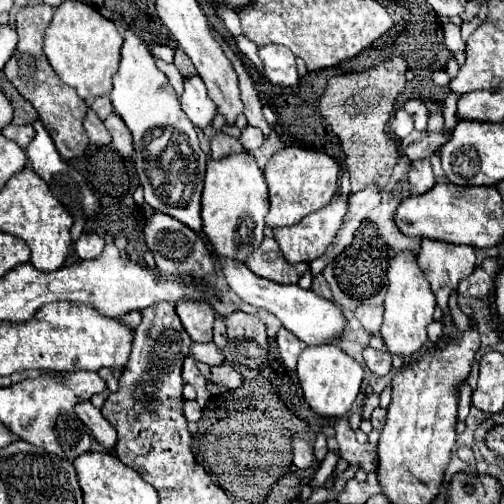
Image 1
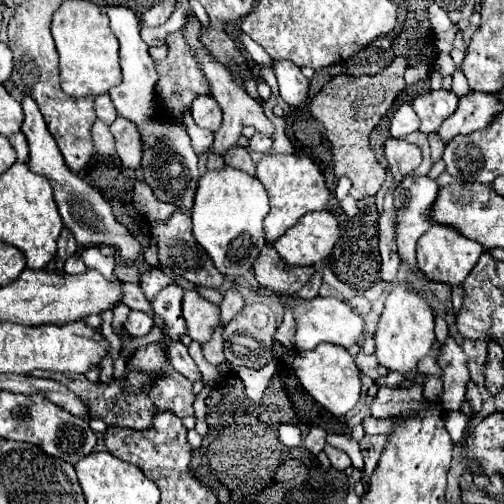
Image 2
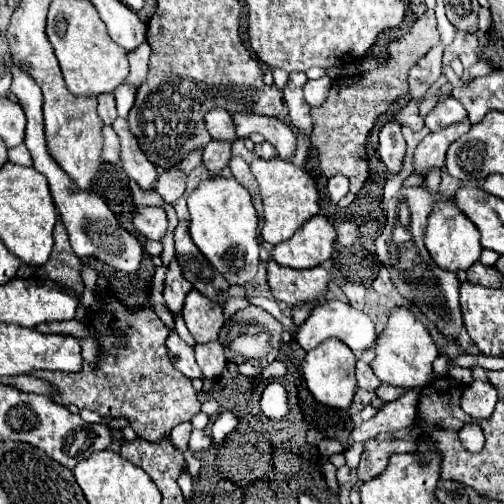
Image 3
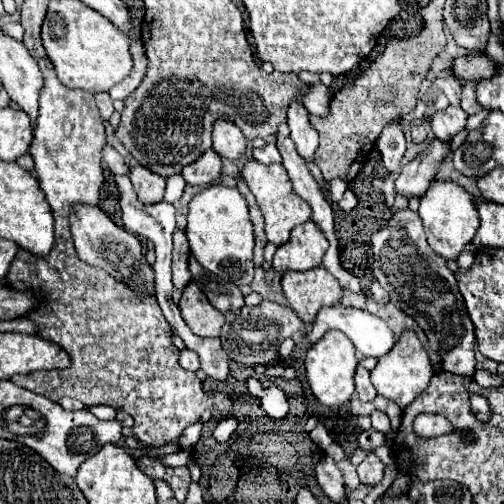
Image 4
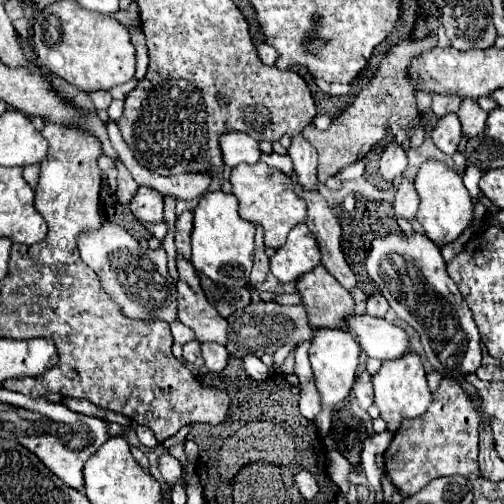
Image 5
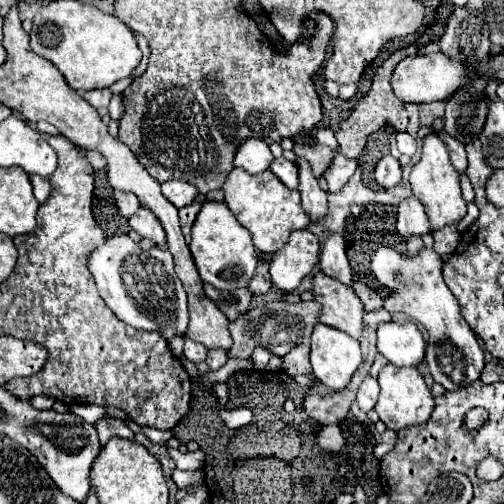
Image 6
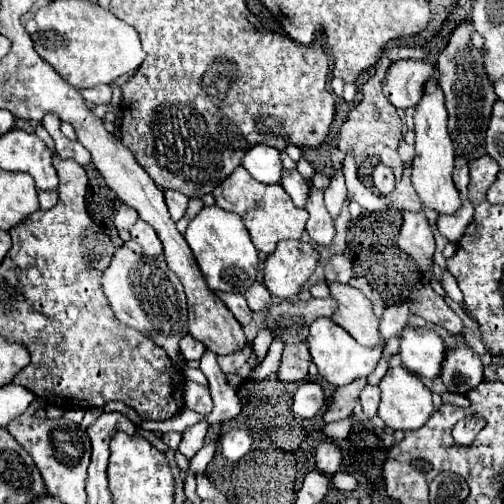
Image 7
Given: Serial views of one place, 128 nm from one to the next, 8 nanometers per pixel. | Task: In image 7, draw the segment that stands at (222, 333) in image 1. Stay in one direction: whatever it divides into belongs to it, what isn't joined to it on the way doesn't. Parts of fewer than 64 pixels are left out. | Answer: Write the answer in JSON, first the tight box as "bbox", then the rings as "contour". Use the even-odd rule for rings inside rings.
{"bbox":[184,206,258,292],"contour":[[[218,206],[202,208],[188,224],[184,240],[194,252],[206,284],[214,292],[246,292],[256,282],[258,250],[254,248],[250,234],[238,214],[220,210]]]}

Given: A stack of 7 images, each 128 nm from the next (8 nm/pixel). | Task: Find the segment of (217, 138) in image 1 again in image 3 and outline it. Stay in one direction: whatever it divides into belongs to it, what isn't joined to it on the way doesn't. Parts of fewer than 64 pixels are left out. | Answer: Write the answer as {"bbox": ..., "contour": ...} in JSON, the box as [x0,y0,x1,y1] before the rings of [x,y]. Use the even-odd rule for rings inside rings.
{"bbox":[230,158,264,244],"contour":[[[232,158],[230,160],[230,170],[232,170],[232,176],[250,192],[252,196],[252,202],[254,202],[254,208],[256,208],[256,214],[260,218],[258,222],[258,244],[262,244],[262,226],[264,226],[264,212],[262,212],[262,200],[260,200],[260,192],[258,192],[258,184],[254,180],[254,176],[250,174],[250,166],[242,160],[242,158]]]}

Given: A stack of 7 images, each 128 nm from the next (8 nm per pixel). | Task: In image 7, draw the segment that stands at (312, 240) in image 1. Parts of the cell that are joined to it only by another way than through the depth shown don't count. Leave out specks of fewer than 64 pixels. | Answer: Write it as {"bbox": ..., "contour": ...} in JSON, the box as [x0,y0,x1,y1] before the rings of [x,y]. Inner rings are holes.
{"bbox":[264,240,318,298],"contour":[[[282,240],[276,250],[266,258],[266,268],[264,268],[264,286],[272,296],[278,298],[292,298],[300,292],[300,288],[306,284],[310,274],[314,272],[318,264],[318,250],[302,240]]]}

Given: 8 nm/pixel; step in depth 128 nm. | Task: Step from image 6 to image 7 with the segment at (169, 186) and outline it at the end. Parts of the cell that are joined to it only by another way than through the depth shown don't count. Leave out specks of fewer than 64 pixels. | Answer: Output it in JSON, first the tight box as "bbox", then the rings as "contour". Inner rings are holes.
{"bbox":[164,190,188,222],"contour":[[[166,190],[164,196],[166,196],[166,206],[168,206],[168,212],[170,212],[170,218],[172,218],[174,222],[178,222],[178,220],[184,216],[184,212],[186,212],[188,198],[186,198],[184,194],[172,192],[172,190]]]}

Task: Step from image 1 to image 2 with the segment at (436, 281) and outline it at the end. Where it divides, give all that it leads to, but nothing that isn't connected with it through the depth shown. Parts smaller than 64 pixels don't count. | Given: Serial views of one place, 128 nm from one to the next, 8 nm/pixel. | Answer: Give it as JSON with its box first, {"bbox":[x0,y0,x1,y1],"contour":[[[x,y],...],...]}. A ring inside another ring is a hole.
{"bbox":[416,224,484,410],"contour":[[[434,224],[424,236],[420,236],[416,252],[418,252],[418,266],[428,278],[446,284],[462,284],[464,278],[470,274],[472,266],[482,256],[484,248],[476,240],[468,240],[466,236],[456,232],[456,228],[452,226]],[[448,338],[446,346],[438,358],[438,364],[444,372],[444,396],[442,404],[446,410],[458,410],[466,396],[466,384],[470,380],[468,368],[466,368],[466,354],[462,348]]]}

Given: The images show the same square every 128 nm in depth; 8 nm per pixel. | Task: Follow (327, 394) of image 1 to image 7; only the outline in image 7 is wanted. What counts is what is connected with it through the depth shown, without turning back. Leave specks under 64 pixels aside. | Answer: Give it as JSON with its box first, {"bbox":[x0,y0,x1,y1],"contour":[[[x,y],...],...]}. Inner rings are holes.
{"bbox":[308,304,409,386],"contour":[[[395,304],[386,307],[380,320],[380,333],[384,341],[399,333],[408,322],[409,307],[407,304]],[[316,318],[310,326],[308,334],[308,346],[312,354],[312,362],[318,366],[318,372],[324,380],[328,380],[334,386],[346,386],[356,378],[366,378],[382,358],[380,348],[364,348],[360,346],[342,326],[332,322],[330,318]]]}

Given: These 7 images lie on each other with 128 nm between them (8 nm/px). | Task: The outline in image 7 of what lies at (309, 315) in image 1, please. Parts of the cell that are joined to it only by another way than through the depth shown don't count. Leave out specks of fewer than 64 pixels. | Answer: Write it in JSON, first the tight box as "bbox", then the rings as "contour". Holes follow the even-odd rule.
{"bbox":[400,326,446,378],"contour":[[[406,326],[400,336],[400,356],[404,366],[422,378],[438,378],[446,360],[444,340],[430,328],[410,326]]]}

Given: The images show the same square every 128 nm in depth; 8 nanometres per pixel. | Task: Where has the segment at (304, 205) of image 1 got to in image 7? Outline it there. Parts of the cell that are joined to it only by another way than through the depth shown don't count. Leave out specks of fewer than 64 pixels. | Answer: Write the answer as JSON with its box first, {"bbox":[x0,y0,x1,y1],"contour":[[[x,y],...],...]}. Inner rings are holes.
{"bbox":[212,166,308,254],"contour":[[[240,166],[232,172],[232,176],[228,176],[220,186],[216,186],[212,194],[216,198],[218,208],[242,216],[254,246],[264,254],[272,254],[280,240],[300,240],[302,238],[308,212],[302,208],[296,208],[280,184],[256,182],[248,174],[248,170]]]}

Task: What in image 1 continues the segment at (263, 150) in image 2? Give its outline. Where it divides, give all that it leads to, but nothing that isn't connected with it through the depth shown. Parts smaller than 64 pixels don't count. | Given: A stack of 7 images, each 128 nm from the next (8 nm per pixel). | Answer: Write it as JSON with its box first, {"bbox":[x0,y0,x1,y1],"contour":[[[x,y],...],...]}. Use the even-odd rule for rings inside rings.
{"bbox":[240,126,266,152],"contour":[[[248,126],[246,130],[242,130],[242,136],[240,136],[240,142],[248,152],[258,150],[264,144],[264,140],[266,140],[264,132],[260,128],[254,128],[254,126]]]}

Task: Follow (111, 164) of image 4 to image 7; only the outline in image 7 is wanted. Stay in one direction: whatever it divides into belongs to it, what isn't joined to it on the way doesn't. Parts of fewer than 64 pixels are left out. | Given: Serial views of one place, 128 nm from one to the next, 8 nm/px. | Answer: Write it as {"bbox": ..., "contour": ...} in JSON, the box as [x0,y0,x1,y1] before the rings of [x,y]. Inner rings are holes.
{"bbox":[114,204,138,230],"contour":[[[122,204],[120,210],[118,210],[118,214],[116,214],[116,218],[114,218],[114,226],[116,226],[118,230],[128,230],[128,228],[132,228],[136,222],[138,222],[136,210],[132,210],[132,208],[128,208],[126,204]]]}

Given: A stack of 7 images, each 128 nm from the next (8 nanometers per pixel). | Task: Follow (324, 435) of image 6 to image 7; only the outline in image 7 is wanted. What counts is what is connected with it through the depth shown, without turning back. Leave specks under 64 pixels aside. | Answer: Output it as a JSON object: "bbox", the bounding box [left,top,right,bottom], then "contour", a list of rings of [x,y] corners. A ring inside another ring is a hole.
{"bbox":[324,416,352,440],"contour":[[[352,416],[342,418],[342,420],[336,420],[336,422],[332,422],[332,424],[326,424],[324,434],[326,434],[330,440],[338,440],[338,438],[346,438],[346,436],[350,434],[350,428],[352,428]]]}

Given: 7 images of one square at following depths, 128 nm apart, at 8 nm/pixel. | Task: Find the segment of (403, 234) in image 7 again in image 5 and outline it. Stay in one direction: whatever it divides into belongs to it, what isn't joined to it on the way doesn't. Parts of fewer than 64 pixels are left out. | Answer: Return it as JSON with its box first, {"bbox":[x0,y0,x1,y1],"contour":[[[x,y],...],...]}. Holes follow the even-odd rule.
{"bbox":[394,180,420,222],"contour":[[[402,180],[400,186],[398,186],[398,192],[396,192],[396,202],[394,202],[394,210],[396,210],[396,216],[412,222],[416,218],[416,212],[418,212],[418,206],[420,206],[420,198],[416,194],[416,188],[414,188],[414,182],[410,180]]]}

